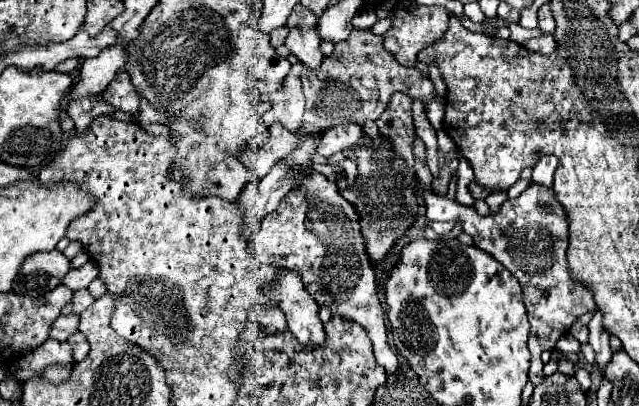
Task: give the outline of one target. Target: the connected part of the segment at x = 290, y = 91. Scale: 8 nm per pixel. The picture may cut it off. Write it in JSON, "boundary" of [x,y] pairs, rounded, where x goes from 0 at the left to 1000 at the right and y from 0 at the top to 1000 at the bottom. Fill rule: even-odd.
{"boundary":[[[459,158],[443,222],[424,232],[424,246],[430,246],[430,271],[437,271],[437,296],[446,300],[452,315],[465,315],[471,305],[471,286],[477,271],[477,241],[471,232],[471,197],[468,177],[474,172],[474,158]]]}

